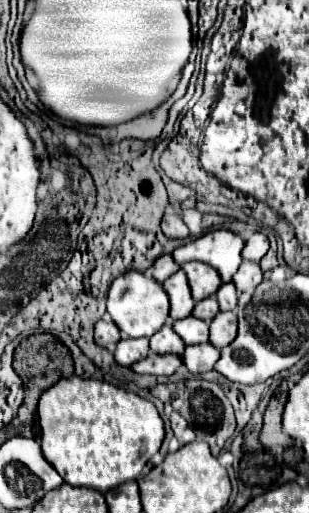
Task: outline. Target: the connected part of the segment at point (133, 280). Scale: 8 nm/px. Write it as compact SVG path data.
M125 271L121 277L113 281L109 287L107 313L113 317L115 325L129 337L151 337L161 329L161 325L169 317L169 297L161 283L153 281L153 277L145 277L141 271Z

